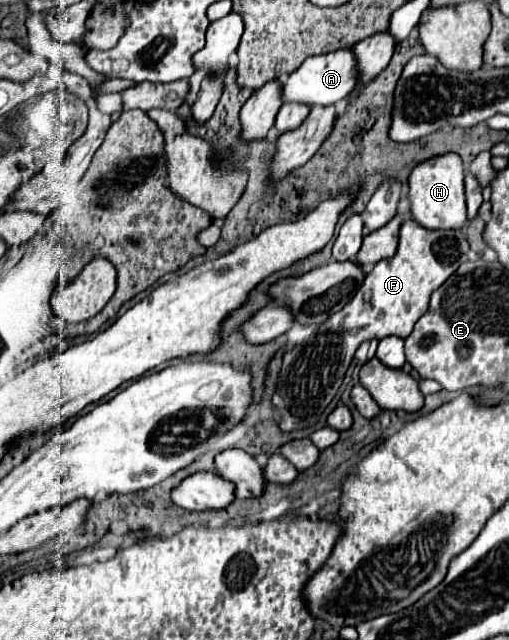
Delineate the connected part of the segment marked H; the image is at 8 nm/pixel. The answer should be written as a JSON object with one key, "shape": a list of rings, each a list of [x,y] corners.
{"shape":[[[454,153],[420,161],[408,177],[408,201],[412,219],[426,229],[460,229],[466,221],[464,201],[464,167]]]}

